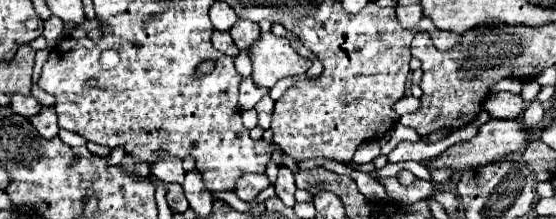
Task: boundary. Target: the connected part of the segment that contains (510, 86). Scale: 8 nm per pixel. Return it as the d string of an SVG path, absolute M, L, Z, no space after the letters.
M504 79L504 81L500 81L500 83L492 89L492 93L500 93L500 91L510 91L510 93L520 95L520 93L522 93L522 83L520 83L518 79Z

